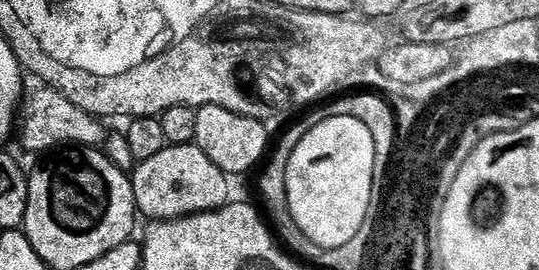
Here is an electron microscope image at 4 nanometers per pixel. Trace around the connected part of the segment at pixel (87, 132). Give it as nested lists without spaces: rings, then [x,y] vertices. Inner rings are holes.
[[[33,74],[24,75],[23,90],[23,98],[29,102],[29,144],[23,148],[26,155],[41,156],[60,146],[100,147],[104,143],[107,137],[106,123],[71,104],[67,96],[47,85],[39,84],[39,79]]]

